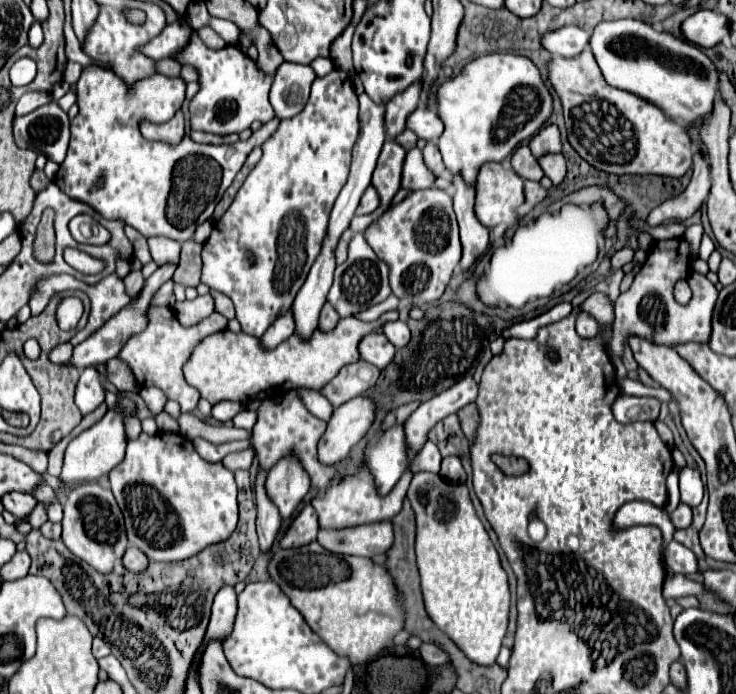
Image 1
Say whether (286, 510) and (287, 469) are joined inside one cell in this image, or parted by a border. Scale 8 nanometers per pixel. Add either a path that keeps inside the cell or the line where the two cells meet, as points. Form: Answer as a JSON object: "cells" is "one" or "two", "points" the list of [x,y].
{"cells":"one","points":[[292,496]]}

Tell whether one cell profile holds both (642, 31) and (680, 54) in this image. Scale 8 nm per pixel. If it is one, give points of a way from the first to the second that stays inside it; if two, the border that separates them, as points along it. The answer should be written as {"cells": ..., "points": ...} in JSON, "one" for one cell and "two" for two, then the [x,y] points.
{"cells":"one","points":[[662,42]]}

